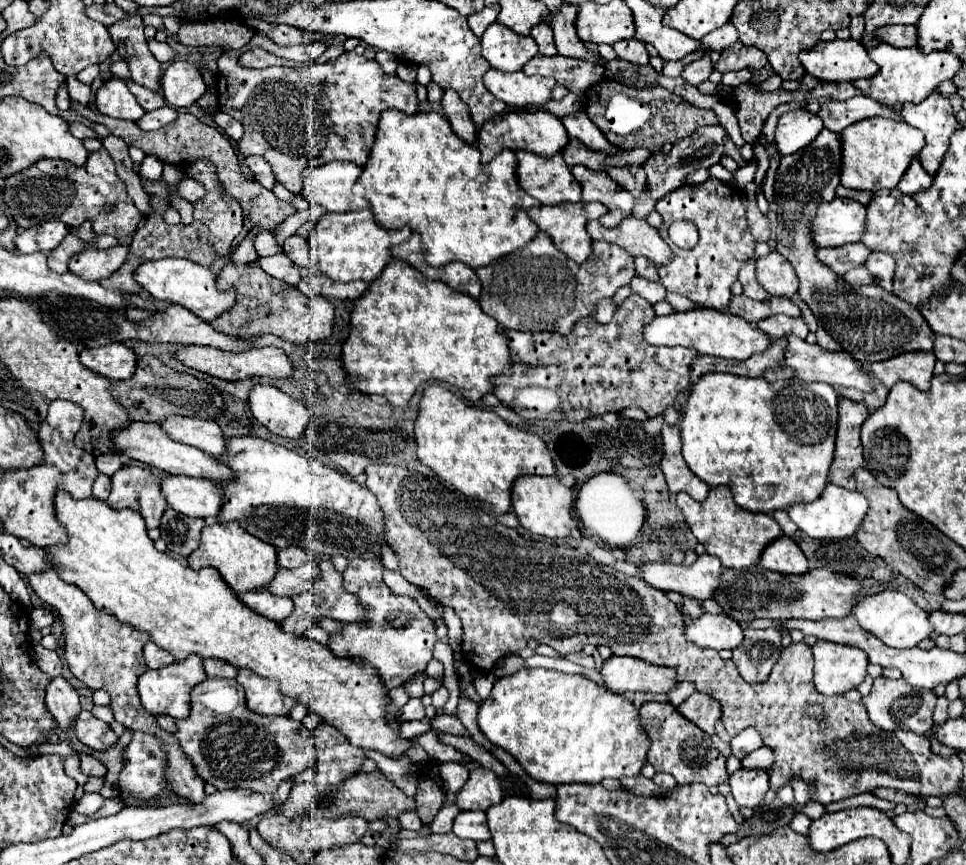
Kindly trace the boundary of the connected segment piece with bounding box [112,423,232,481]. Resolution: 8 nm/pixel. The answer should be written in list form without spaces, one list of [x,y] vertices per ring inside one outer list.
[[[128,423],[128,427],[124,427],[120,433],[116,433],[116,437],[112,437],[112,441],[116,441],[116,447],[126,453],[128,459],[140,461],[144,465],[150,465],[154,469],[160,469],[164,473],[170,475],[188,475],[188,477],[206,477],[212,481],[226,481],[232,477],[232,471],[218,463],[212,455],[202,453],[196,447],[190,445],[182,445],[172,441],[158,423]]]

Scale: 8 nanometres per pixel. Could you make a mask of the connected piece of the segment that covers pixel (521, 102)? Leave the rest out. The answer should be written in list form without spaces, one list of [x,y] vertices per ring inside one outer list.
[[[490,69],[488,73],[484,73],[484,85],[506,105],[522,109],[528,103],[542,105],[550,101],[550,91],[556,85],[556,81],[552,77],[542,75],[528,77],[522,71],[500,73],[496,69]]]

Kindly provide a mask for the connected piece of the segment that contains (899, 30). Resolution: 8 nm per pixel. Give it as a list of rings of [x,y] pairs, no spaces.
[[[884,25],[882,29],[876,29],[876,37],[892,47],[916,47],[914,25]]]

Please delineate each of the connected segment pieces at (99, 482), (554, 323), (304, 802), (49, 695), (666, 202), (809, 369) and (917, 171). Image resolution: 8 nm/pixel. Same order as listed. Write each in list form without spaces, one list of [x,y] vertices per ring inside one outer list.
[[[98,475],[96,481],[94,481],[94,493],[92,493],[92,497],[106,501],[108,495],[110,495],[110,477]]]
[[[538,231],[526,247],[476,269],[476,273],[482,281],[482,297],[478,303],[482,311],[502,327],[530,333],[556,331],[566,335],[578,319],[596,311],[600,299],[612,297],[616,289],[630,283],[634,277],[634,257],[624,253],[618,245],[594,241],[592,255],[578,265],[558,251],[544,231]]]
[[[313,766],[293,777],[293,780],[299,782],[294,784],[290,797],[282,806],[280,813],[288,819],[296,819],[303,815],[303,809],[309,809],[310,806],[315,805],[319,797],[323,797],[317,792],[313,783],[315,775],[316,767]]]
[[[56,677],[52,679],[50,687],[46,689],[46,705],[58,725],[58,729],[66,735],[66,739],[70,741],[72,749],[78,753],[92,753],[90,747],[86,747],[84,743],[80,743],[76,739],[76,735],[70,731],[76,717],[80,715],[80,701],[78,701],[78,693],[76,689],[64,679],[64,677]]]
[[[708,179],[704,185],[684,185],[676,193],[670,193],[668,197],[660,199],[656,211],[664,219],[658,231],[662,239],[668,243],[668,247],[670,247],[670,239],[666,231],[670,223],[678,219],[686,219],[696,223],[700,231],[700,241],[694,249],[670,247],[674,259],[658,267],[658,277],[660,277],[658,283],[664,285],[666,291],[680,293],[702,307],[728,311],[728,301],[732,297],[730,287],[738,279],[740,267],[752,257],[756,245],[748,231],[746,211],[738,191],[720,183],[718,179]]]
[[[786,335],[786,353],[784,353],[784,365],[786,367],[792,367],[794,369],[794,375],[802,381],[824,381],[824,383],[830,383],[830,385],[842,385],[842,387],[854,387],[854,389],[860,389],[860,391],[870,391],[872,389],[872,381],[874,377],[866,371],[860,369],[860,363],[856,359],[852,359],[846,351],[838,351],[838,353],[832,353],[832,351],[826,351],[818,345],[810,345],[798,337],[792,337],[792,335]]]
[[[914,159],[914,161],[910,163],[910,167],[906,169],[904,177],[900,179],[898,189],[900,189],[902,193],[906,193],[906,195],[914,195],[914,193],[918,193],[918,191],[926,191],[930,185],[932,185],[932,177],[922,169],[920,161]]]

